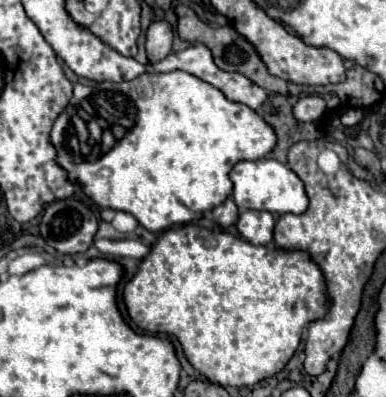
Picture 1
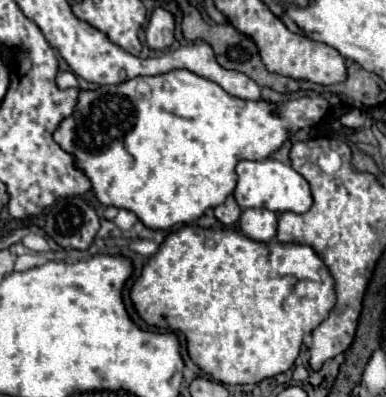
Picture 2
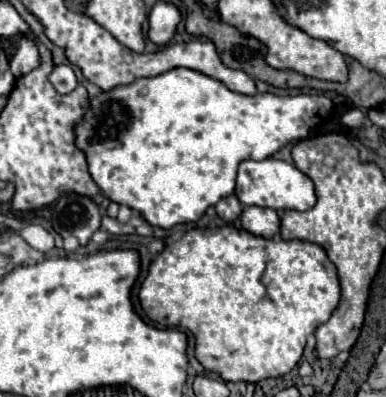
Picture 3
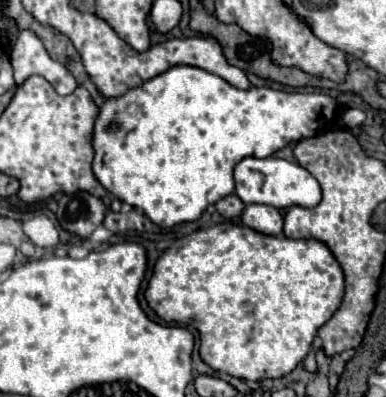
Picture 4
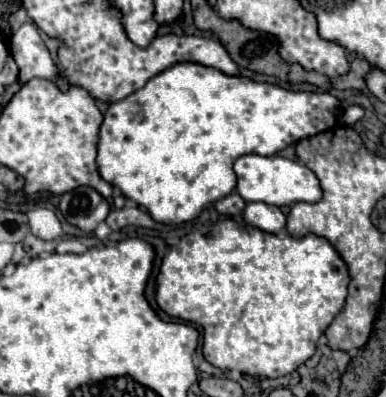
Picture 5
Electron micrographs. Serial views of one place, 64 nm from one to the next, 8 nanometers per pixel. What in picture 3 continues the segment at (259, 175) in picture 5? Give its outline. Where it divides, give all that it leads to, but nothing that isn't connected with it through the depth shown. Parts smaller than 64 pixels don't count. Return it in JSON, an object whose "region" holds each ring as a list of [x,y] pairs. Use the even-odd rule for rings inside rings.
{"region":[[[266,158],[266,160],[242,160],[238,166],[236,178],[236,198],[242,206],[264,206],[272,210],[308,210],[316,204],[314,184],[302,174],[294,164],[284,160]]]}

